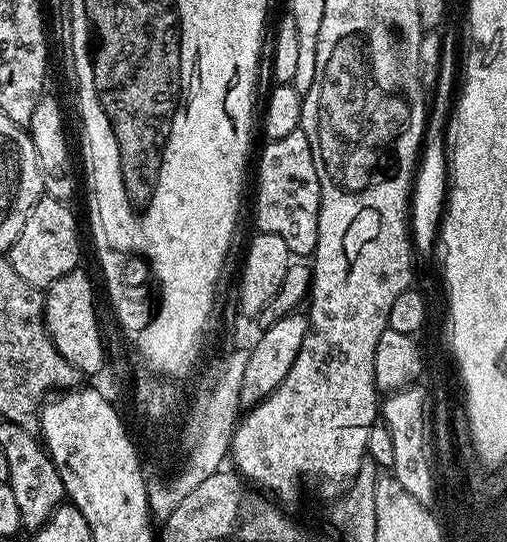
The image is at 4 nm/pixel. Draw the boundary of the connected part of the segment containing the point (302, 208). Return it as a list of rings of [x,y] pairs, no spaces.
[[[297,127],[289,134],[285,134],[285,138],[277,138],[270,141],[266,145],[268,148],[259,156],[259,189],[255,192],[255,228],[260,232],[268,232],[269,234],[277,234],[277,238],[283,239],[285,246],[289,246],[292,257],[307,258],[314,253],[317,246],[317,230],[319,229],[319,211],[321,210],[321,182],[317,178],[317,166],[313,162],[313,150],[309,146],[309,138],[305,138],[302,127]]]

